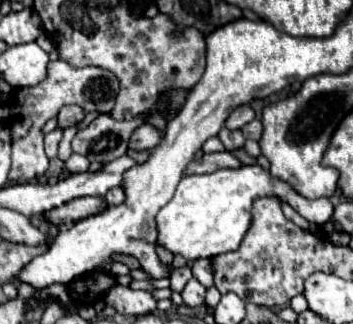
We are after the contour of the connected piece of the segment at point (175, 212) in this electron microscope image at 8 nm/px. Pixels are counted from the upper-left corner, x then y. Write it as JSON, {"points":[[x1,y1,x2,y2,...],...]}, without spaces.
{"points":[[243,165,241,169,219,169,219,171,213,171,213,173,207,173,207,175,185,175,179,181,173,199,155,217,157,245,165,247,173,255,185,257,187,261,195,261,195,259,201,259,201,257,211,259,215,255,235,251,235,249,239,249,239,245,243,241,243,235,247,233,247,229,251,225,251,201,255,197,267,197,267,195,269,197,277,195,281,199,285,199,301,217,305,217,307,221,313,221,313,223,329,221,329,217,333,213,333,205,331,205,329,199,325,199,325,197,313,199,313,201,305,199,299,193,295,193,285,181,275,179,269,171,265,171,259,165]]}

